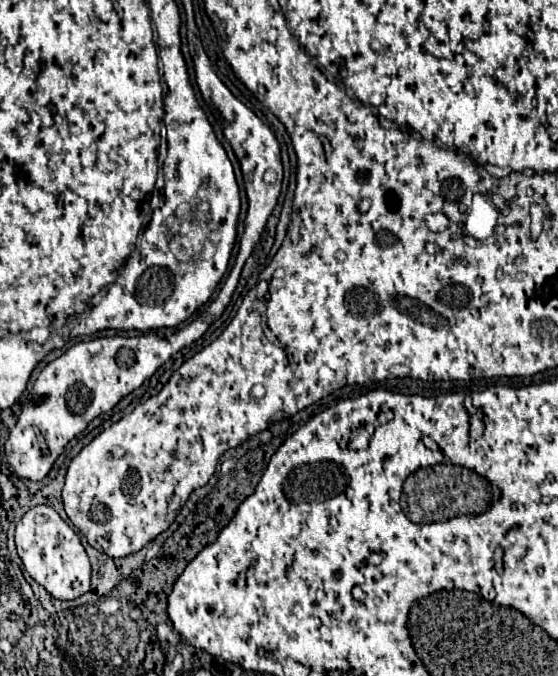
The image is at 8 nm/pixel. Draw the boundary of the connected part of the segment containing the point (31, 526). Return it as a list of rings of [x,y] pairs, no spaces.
[[[50,506],[30,508],[16,524],[16,550],[28,574],[58,600],[74,600],[90,590],[90,560],[74,528]]]

